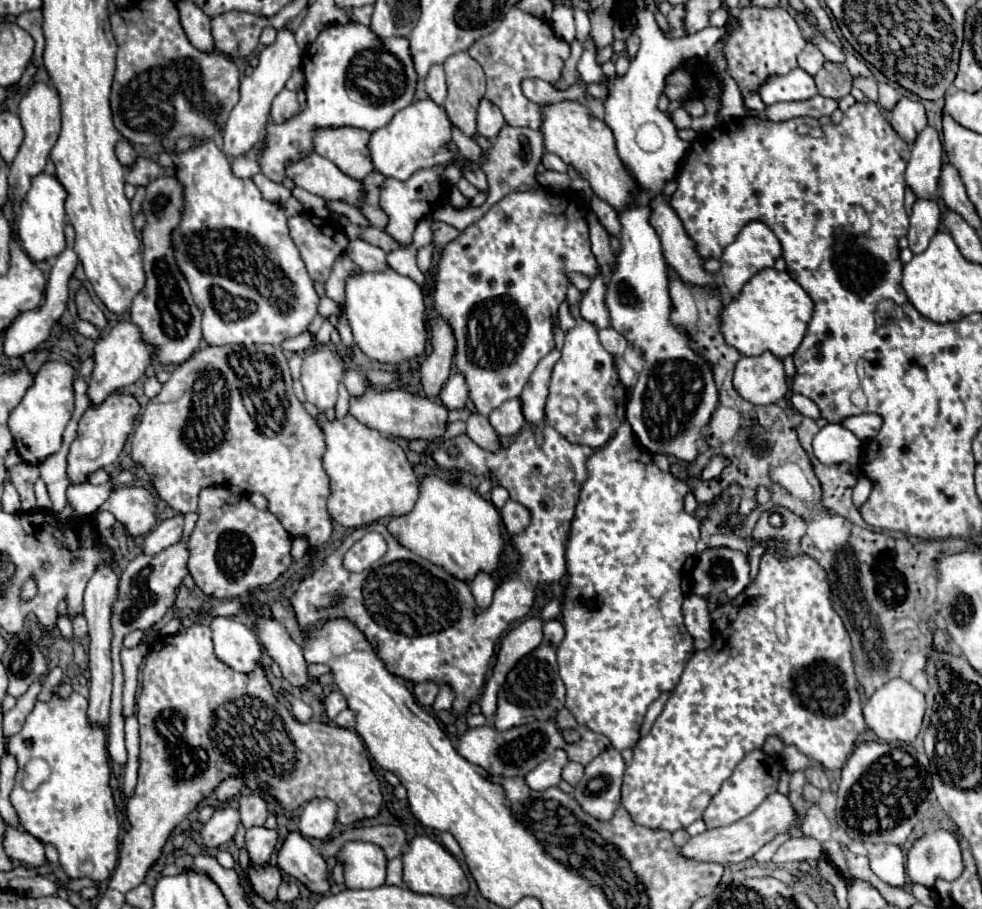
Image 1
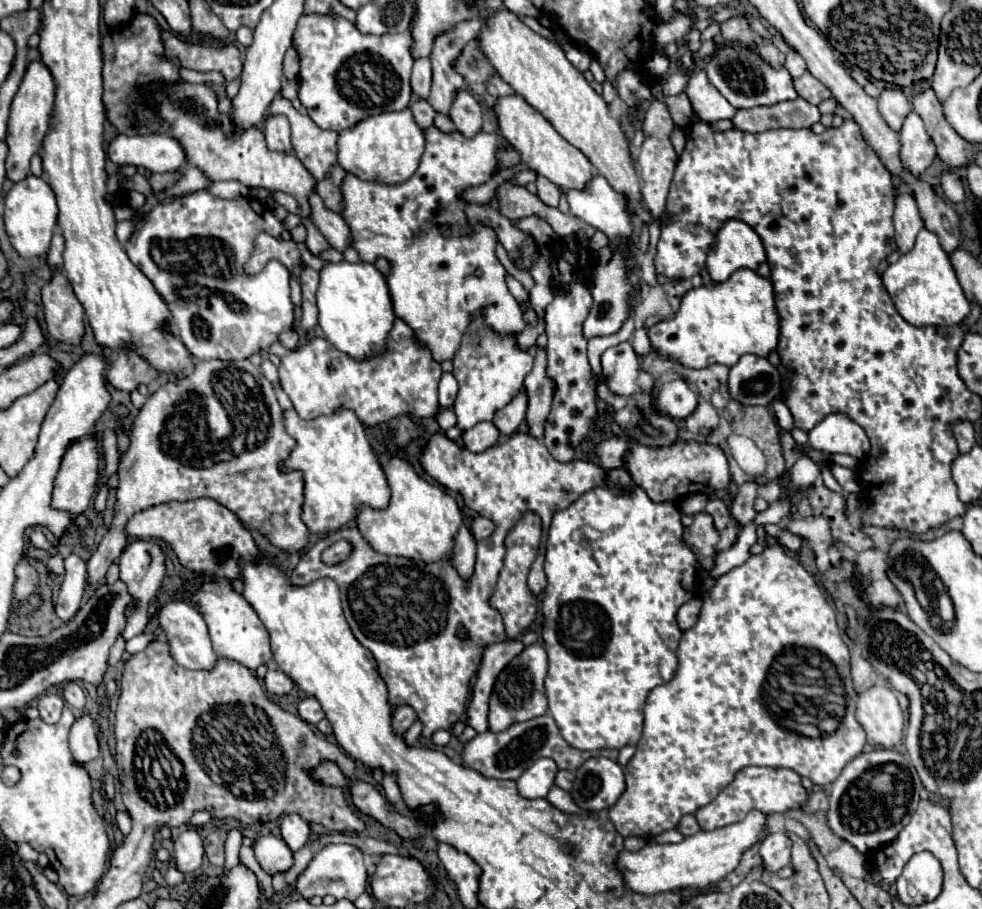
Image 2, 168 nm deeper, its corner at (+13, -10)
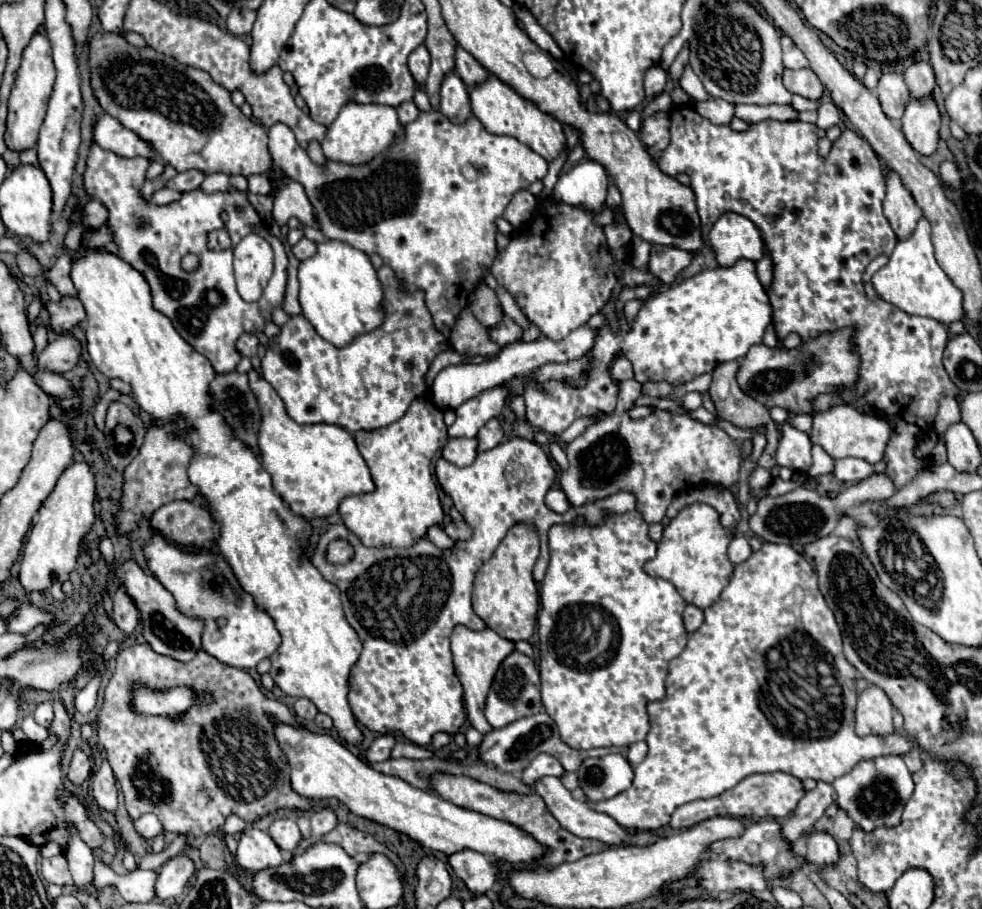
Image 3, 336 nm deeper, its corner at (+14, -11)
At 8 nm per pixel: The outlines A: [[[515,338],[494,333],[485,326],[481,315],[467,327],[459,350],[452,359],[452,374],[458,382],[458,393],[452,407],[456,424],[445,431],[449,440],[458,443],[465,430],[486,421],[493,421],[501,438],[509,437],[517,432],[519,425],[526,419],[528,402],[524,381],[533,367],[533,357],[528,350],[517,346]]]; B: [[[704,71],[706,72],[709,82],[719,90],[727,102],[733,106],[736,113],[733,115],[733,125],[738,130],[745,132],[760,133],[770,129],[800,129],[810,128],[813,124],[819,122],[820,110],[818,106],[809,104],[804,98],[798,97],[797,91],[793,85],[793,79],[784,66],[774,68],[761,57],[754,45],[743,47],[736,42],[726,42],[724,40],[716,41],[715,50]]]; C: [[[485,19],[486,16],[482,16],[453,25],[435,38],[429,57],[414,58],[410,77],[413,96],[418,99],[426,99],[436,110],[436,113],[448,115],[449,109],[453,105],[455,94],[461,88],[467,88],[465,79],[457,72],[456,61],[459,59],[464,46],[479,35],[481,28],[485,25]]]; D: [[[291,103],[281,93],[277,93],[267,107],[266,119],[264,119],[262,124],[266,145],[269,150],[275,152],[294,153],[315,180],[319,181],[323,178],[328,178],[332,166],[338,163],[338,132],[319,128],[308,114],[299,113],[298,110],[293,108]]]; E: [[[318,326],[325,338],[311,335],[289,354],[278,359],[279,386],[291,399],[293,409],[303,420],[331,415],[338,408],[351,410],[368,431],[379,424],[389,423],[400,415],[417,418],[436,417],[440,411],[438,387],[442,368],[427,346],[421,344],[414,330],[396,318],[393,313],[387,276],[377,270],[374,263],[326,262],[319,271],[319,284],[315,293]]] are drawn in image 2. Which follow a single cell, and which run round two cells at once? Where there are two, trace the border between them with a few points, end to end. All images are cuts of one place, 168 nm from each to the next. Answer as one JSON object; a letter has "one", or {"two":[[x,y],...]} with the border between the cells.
{"A":{"two":[[523,389],[501,407],[491,418],[492,420]]},"B":{"two":[[798,97],[770,105],[754,105],[735,110]]},"C":{"two":[[429,57],[431,85],[426,99]]},"D":{"two":[[266,117],[276,114],[282,114],[286,117],[290,127],[290,138],[294,152]]},"E":{"two":[[396,318],[386,336],[384,348],[380,353],[369,357],[352,357],[325,339]]}}

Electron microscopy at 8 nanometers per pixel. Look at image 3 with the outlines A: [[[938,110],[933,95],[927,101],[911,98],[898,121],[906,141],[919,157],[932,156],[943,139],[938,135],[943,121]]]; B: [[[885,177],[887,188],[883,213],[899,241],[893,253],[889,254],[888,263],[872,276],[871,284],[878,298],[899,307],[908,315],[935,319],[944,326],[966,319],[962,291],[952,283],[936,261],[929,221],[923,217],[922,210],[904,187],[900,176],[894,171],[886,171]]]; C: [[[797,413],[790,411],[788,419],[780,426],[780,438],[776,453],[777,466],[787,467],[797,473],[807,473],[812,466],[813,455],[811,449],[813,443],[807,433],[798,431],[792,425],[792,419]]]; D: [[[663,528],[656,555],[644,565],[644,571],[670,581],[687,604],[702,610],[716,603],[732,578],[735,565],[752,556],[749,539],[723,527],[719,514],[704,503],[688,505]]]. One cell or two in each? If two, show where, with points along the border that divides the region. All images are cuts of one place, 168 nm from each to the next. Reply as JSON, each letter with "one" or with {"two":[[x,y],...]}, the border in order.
{"A":"one","B":{"two":[[922,216],[916,223],[911,235],[899,240]]},"C":"one","D":{"two":[[737,534],[731,539],[726,549],[727,558],[734,566]]}}

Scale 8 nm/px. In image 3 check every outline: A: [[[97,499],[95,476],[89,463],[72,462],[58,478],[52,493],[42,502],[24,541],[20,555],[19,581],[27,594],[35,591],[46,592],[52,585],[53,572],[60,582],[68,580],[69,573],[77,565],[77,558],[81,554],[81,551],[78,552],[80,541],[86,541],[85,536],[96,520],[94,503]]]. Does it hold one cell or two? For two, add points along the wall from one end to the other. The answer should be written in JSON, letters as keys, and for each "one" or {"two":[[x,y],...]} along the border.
{"A":"one"}

